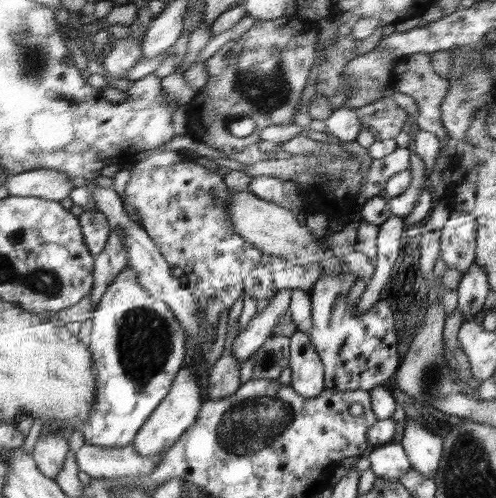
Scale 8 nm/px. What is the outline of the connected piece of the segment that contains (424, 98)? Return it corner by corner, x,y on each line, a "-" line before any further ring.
418,53
400,57
396,62
392,81
389,86
391,86
394,91
412,96
418,107
416,122
419,128
435,134
439,138
441,144
447,144
447,140
445,139
447,134
445,133
445,128
441,121
441,104
449,89
449,80
436,74
433,70
430,57
431,55
428,53

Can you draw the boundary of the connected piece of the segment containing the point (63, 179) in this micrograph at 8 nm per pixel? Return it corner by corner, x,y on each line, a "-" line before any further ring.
46,169
9,176
3,185
10,196
33,196
51,201
68,198
73,189
73,182
67,174

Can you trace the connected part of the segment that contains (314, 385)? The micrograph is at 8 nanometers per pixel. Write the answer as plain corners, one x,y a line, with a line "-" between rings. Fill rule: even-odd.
297,331
290,337
289,369
290,386
304,398
316,398
325,388
325,368
314,350
310,336

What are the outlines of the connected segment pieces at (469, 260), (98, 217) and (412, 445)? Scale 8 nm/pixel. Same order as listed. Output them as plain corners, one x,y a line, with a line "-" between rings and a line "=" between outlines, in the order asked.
452,210
441,232
440,260
464,274
476,262
477,224
472,213
=
86,210
79,215
83,237
92,255
100,255
106,246
111,227
103,212
=
410,419
404,426
400,446
404,447
411,467
428,478
436,474
443,453
443,438
436,435
420,419

